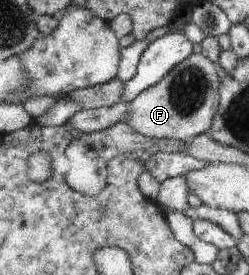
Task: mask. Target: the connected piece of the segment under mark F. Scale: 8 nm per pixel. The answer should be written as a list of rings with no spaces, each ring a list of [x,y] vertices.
[[[193,53],[175,65],[159,83],[145,89],[129,103],[125,125],[145,137],[183,143],[210,132],[220,97],[217,67],[205,55]]]

